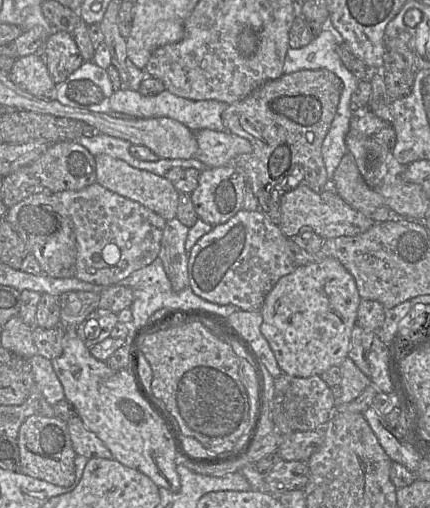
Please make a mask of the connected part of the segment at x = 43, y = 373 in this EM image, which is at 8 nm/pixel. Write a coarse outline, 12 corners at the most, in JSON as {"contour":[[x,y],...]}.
{"contour":[[36,354],[29,359],[34,382],[46,401],[64,399],[52,361]]}

